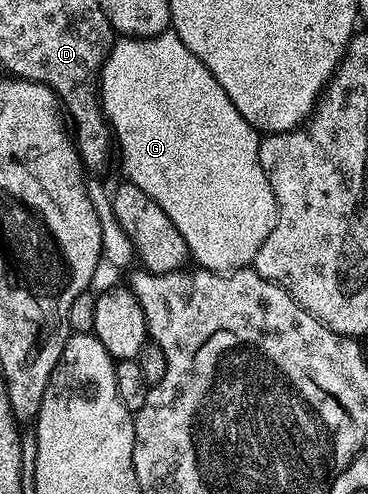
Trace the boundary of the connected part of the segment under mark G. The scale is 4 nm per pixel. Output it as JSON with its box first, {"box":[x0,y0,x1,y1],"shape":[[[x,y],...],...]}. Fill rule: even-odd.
{"box":[100,29,276,273],"shape":[[[169,29],[163,31],[161,35],[155,35],[149,39],[117,38],[112,44],[111,53],[104,61],[104,68],[100,70],[100,102],[104,105],[104,114],[108,116],[115,138],[118,140],[118,163],[124,166],[123,178],[127,182],[138,185],[138,189],[142,189],[142,193],[146,193],[151,199],[158,201],[158,205],[162,205],[166,217],[170,217],[170,221],[186,241],[189,256],[193,260],[197,259],[200,262],[197,264],[203,270],[221,273],[243,271],[249,265],[255,264],[258,249],[262,249],[262,241],[266,241],[266,237],[270,237],[270,229],[274,229],[276,224],[274,189],[270,189],[270,181],[266,177],[258,157],[261,132],[251,127],[246,121],[246,117],[242,117],[242,113],[238,113],[238,109],[234,109],[234,101],[230,101],[230,97],[226,97],[226,89],[222,89],[222,85],[218,85],[214,73],[210,73],[210,69],[206,69],[206,65],[202,65],[202,61],[198,61],[198,57],[194,57],[194,53],[190,53],[190,49],[186,49],[186,45],[182,45],[176,32]]]}

